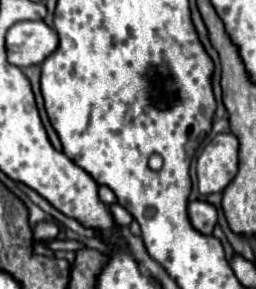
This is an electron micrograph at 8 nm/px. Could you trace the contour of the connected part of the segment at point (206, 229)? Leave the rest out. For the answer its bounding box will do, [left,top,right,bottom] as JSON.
[189,200,217,234]

